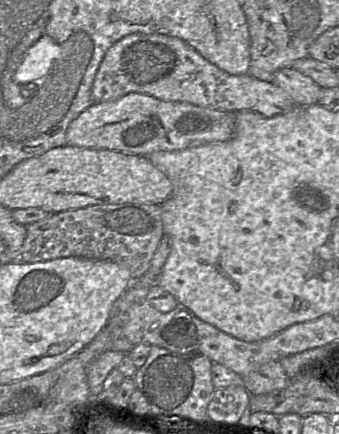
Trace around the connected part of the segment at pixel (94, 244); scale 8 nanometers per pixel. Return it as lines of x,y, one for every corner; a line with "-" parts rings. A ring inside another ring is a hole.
158,204
93,205
51,214
28,225
18,261
35,263
66,257
113,261
129,269
132,282
148,271
163,236
162,211

